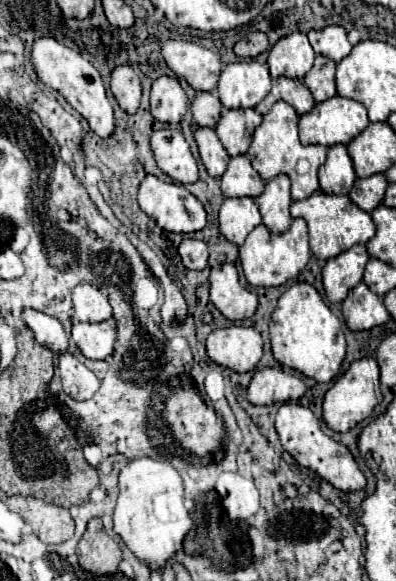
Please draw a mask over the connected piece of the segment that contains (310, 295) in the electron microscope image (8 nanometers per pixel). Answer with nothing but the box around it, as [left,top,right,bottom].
[269,284,345,382]

